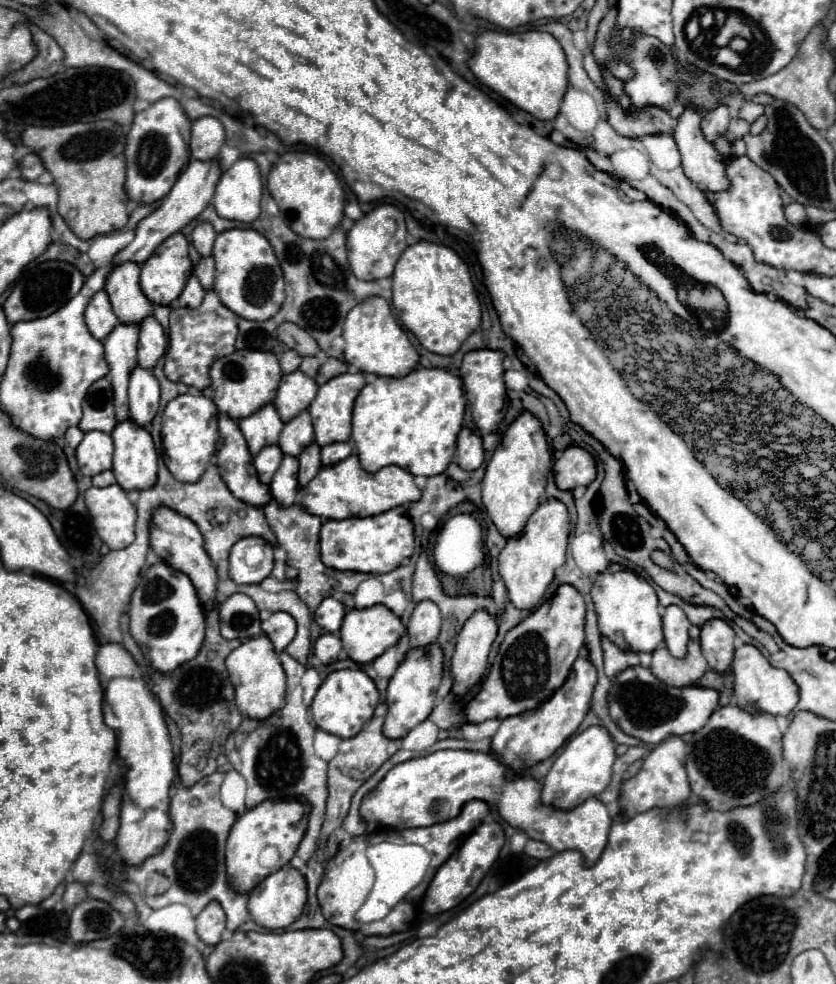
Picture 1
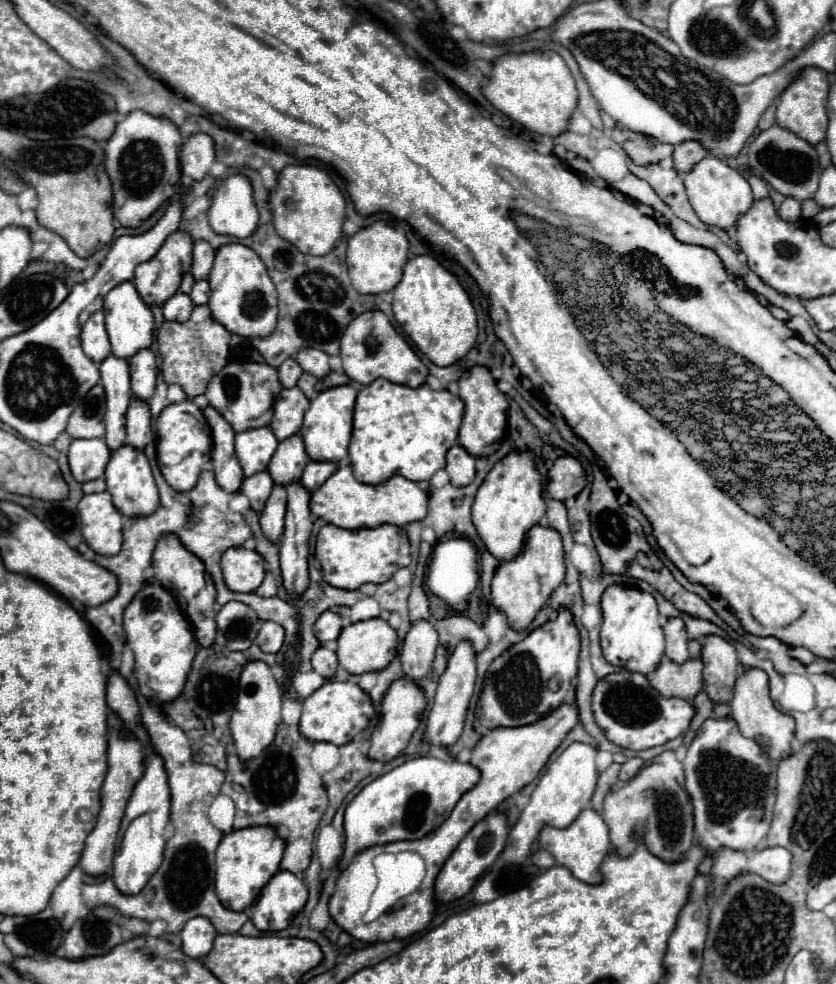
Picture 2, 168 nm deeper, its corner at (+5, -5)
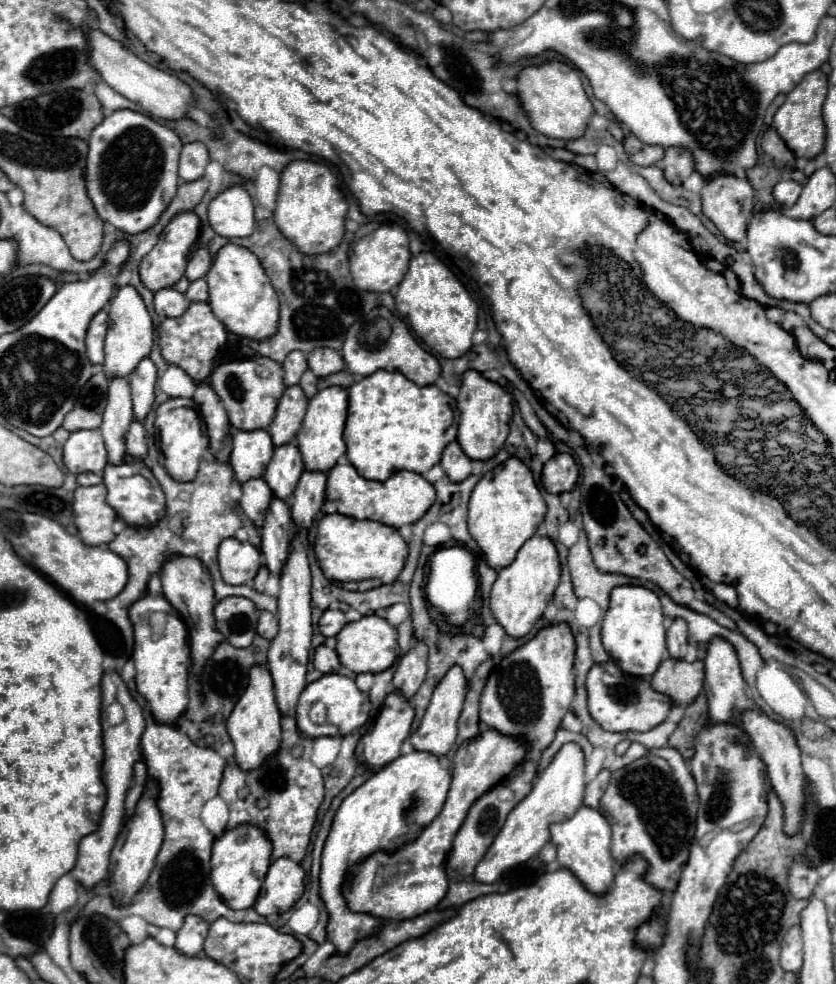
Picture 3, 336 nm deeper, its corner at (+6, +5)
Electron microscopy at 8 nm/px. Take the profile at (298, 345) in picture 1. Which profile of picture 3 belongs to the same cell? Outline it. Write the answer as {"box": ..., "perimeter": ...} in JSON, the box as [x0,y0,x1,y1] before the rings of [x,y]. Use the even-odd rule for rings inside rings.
{"box":[308,348,346,378],"perimeter":[[[316,348],[314,352],[310,352],[308,354],[308,366],[318,378],[340,372],[346,368],[340,352],[332,350],[332,348]]]}

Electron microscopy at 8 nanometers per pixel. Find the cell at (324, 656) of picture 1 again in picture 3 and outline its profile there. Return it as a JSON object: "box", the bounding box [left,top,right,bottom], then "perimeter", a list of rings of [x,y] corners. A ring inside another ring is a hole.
{"box":[314,646,340,674],"perimeter":[[[318,646],[316,654],[314,654],[314,668],[320,670],[322,674],[330,674],[330,672],[338,672],[340,668],[340,660],[336,650],[328,648],[328,646]]]}

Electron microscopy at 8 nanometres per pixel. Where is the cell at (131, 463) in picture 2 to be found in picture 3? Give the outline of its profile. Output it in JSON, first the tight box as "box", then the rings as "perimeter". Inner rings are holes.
{"box":[104,456,166,528],"perimeter":[[[126,456],[122,466],[106,466],[104,468],[104,486],[108,488],[106,502],[114,508],[116,516],[126,522],[130,528],[152,528],[164,516],[166,500],[160,484],[156,482],[154,474],[144,466],[144,462]]]}

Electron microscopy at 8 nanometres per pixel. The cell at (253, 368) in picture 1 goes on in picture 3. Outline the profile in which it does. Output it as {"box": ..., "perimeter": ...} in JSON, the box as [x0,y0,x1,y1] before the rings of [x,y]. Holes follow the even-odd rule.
{"box":[210,358,284,430],"perimeter":[[[252,358],[252,360],[236,360],[236,362],[226,362],[220,364],[212,374],[210,374],[210,386],[214,392],[218,392],[232,428],[236,430],[264,430],[270,426],[274,420],[274,412],[278,406],[280,396],[284,394],[284,376],[282,376],[282,366],[270,358]]]}

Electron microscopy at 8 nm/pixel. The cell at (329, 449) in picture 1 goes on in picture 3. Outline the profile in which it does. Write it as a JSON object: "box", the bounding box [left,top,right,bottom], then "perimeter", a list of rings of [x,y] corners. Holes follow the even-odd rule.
{"box":[292,472,326,532],"perimeter":[[[304,472],[298,488],[292,498],[292,524],[294,532],[308,530],[314,522],[314,516],[320,512],[324,504],[324,488],[326,488],[326,474],[324,472]]]}

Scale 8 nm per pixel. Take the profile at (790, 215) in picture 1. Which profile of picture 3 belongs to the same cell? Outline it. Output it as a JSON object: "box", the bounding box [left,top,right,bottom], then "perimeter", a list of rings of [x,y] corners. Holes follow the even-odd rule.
{"box":[772,180,802,208],"perimeter":[[[780,180],[780,182],[774,186],[772,196],[774,196],[774,200],[776,200],[780,206],[790,208],[790,206],[796,204],[800,192],[802,192],[802,184],[798,184],[798,182],[794,182],[794,180]]]}

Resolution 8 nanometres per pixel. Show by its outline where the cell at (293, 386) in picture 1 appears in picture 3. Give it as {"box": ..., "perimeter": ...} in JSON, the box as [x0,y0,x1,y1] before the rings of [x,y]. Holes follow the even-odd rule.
{"box":[268,386,308,446],"perimeter":[[[300,386],[286,388],[284,396],[278,402],[274,422],[268,428],[274,446],[284,446],[296,438],[296,432],[300,430],[302,418],[306,414],[306,406],[308,398],[304,396]]]}

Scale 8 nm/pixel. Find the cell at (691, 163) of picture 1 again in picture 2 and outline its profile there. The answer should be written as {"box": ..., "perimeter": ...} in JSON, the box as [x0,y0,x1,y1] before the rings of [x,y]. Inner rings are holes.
{"box":[681,156,753,230],"perimeter":[[[713,156],[703,158],[689,172],[683,172],[681,176],[683,176],[683,184],[687,188],[689,202],[691,202],[693,210],[697,212],[697,216],[705,224],[713,224],[713,226],[721,226],[725,230],[733,230],[737,216],[747,212],[751,202],[753,202],[753,194],[751,194],[747,180],[737,170],[727,166],[727,162],[719,162]]]}

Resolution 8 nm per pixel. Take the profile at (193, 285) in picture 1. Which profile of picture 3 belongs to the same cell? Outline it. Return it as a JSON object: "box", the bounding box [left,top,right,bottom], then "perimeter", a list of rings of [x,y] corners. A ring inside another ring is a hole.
{"box":[154,288,190,318],"perimeter":[[[164,288],[154,294],[154,310],[158,316],[178,318],[188,308],[188,304],[190,302],[184,298],[184,294],[180,294],[174,288]]]}

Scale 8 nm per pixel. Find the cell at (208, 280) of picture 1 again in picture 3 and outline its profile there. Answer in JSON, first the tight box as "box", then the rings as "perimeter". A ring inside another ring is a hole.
{"box":[184,278,208,302],"perimeter":[[[200,278],[200,280],[192,282],[190,288],[186,290],[184,298],[186,298],[188,302],[206,302],[206,300],[208,300],[208,284],[206,284],[206,280]]]}

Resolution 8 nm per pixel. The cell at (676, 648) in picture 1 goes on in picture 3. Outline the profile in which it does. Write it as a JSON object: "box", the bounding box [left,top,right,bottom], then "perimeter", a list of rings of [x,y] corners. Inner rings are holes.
{"box":[666,618,688,660],"perimeter":[[[676,618],[666,634],[666,646],[668,654],[674,660],[684,660],[686,650],[688,650],[688,626],[682,618]]]}

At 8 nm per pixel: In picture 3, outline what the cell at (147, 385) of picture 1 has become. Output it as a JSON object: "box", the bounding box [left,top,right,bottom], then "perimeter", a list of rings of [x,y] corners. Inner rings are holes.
{"box":[126,420,148,460],"perimeter":[[[138,420],[130,424],[128,436],[126,436],[126,450],[128,450],[128,456],[136,460],[144,460],[144,456],[148,454],[148,436],[144,432],[144,426]]]}

